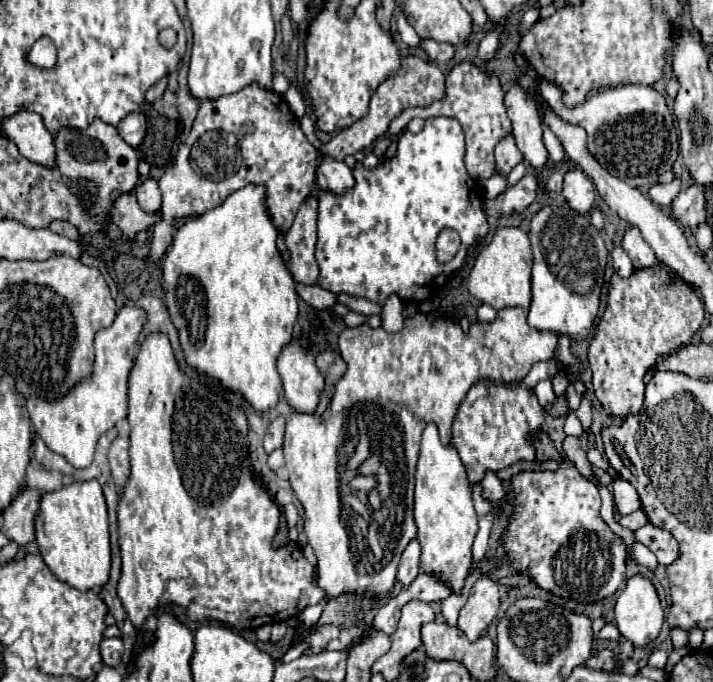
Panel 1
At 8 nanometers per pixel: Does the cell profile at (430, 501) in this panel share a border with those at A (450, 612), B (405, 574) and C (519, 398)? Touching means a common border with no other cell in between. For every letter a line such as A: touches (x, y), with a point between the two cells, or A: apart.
A: touches (463, 585)
B: touches (420, 553)
C: touches (462, 462)

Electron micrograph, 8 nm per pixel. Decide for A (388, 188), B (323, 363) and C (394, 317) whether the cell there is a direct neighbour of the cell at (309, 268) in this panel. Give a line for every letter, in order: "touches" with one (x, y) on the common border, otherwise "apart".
A: touches (316, 240)
B: apart
C: apart

